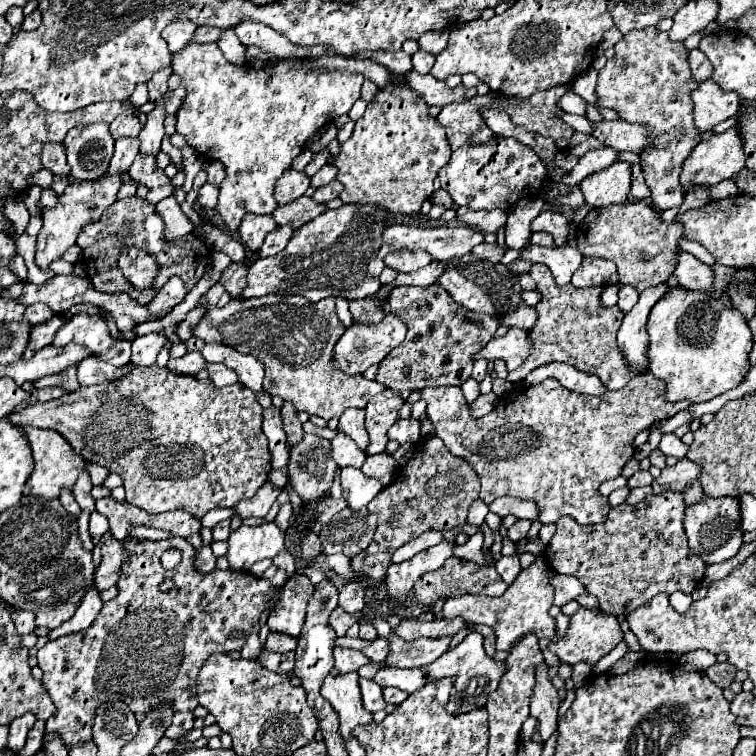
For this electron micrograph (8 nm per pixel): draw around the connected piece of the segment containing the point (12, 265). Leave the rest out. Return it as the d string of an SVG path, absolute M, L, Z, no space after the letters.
M15 256L15 258L9 262L9 270L11 270L15 276L27 280L27 266L25 266L25 260L23 260L21 256Z

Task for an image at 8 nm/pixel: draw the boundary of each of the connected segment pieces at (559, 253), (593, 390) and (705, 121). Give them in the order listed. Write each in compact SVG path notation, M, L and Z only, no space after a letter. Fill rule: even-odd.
M529 244L521 250L519 258L529 260L531 264L545 264L551 272L555 282L559 286L571 282L571 274L579 268L581 264L581 254L577 248L563 244L563 246L553 246L553 248L543 248L537 244Z
M547 364L547 366L541 366L541 368L537 368L535 372L531 372L525 378L525 384L527 386L539 384L545 378L555 378L565 388L575 390L575 392L587 392L587 394L593 394L593 396L599 396L599 394L605 392L605 386L601 384L601 380L597 376L579 372L577 368L567 366L567 364Z
M705 80L691 94L695 104L695 126L701 132L711 130L715 124L731 118L739 110L739 96L735 92L723 92L713 80Z

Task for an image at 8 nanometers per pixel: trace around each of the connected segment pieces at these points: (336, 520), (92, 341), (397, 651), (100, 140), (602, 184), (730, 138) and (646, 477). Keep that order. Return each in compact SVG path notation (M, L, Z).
M367 508L341 510L319 532L319 538L323 542L323 554L343 552L351 558L357 556L371 544L375 526L377 518L375 514L369 514Z
M81 312L67 318L59 328L53 346L65 346L69 342L87 346L93 350L95 358L103 358L113 366L125 366L131 358L131 342L113 338L101 316L89 316Z
M393 636L389 640L391 652L385 662L395 668L425 666L445 654L449 650L449 642L451 638L419 638L413 642L405 642L399 636Z
M105 122L91 126L79 126L67 132L63 148L67 154L67 164L75 180L95 180L101 178L113 156L113 138Z
M617 160L609 168L587 176L579 188L585 196L585 202L593 208L623 204L631 188L631 164Z
M729 128L711 140L699 142L683 164L681 186L687 194L691 186L713 186L733 178L745 166L745 154L737 128Z
M639 470L639 472L635 472L635 474L629 478L627 486L629 486L629 488L637 488L637 486L649 486L651 482L653 482L653 476L651 476L647 470Z

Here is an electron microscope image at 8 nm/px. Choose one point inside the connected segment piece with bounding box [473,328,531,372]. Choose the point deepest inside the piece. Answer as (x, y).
(514, 347)

